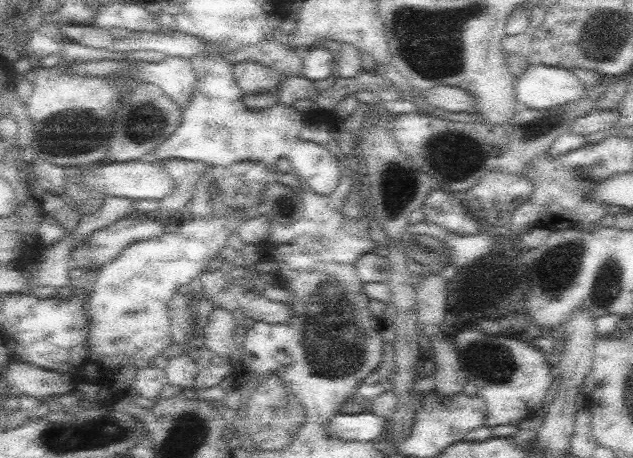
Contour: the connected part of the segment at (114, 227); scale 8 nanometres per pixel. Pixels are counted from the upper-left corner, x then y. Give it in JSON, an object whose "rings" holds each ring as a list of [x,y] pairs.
{"rings":[[[132,215],[132,217],[124,217],[116,223],[112,223],[110,227],[104,227],[96,233],[90,233],[82,243],[78,243],[72,253],[70,253],[70,269],[84,269],[84,271],[98,271],[102,265],[112,263],[128,245],[144,241],[144,239],[152,239],[152,237],[160,237],[164,235],[162,229],[162,221],[154,221],[148,217],[140,217],[140,215]]]}

